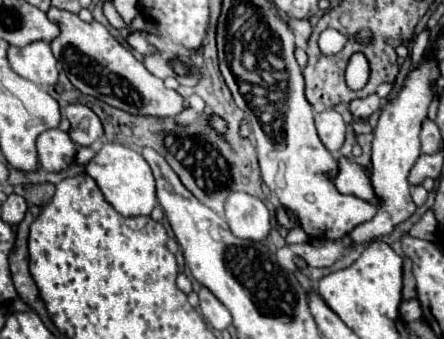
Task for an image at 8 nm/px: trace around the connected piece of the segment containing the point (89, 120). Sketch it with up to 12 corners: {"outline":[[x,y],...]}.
{"outline":[[67,105],[69,137],[89,147],[103,135],[99,117],[87,105]]}

